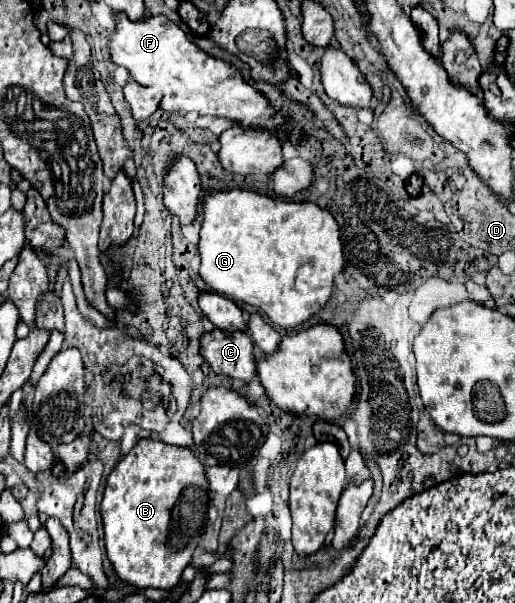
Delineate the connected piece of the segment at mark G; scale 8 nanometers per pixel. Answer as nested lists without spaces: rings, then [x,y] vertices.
[[[241,189],[205,197],[199,253],[199,275],[221,293],[203,293],[199,307],[223,331],[247,329],[241,307],[231,299],[259,307],[279,327],[299,327],[329,303],[335,275],[345,271],[339,227],[329,211],[315,203],[293,203]]]

